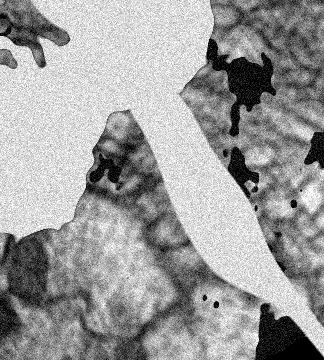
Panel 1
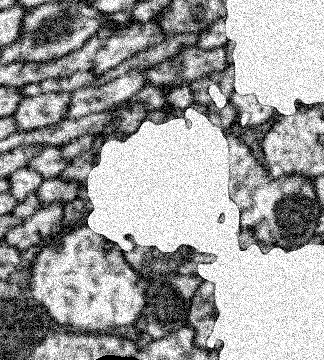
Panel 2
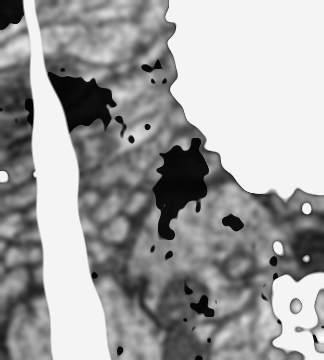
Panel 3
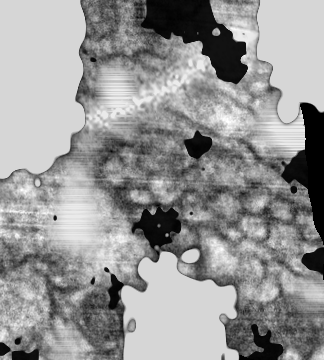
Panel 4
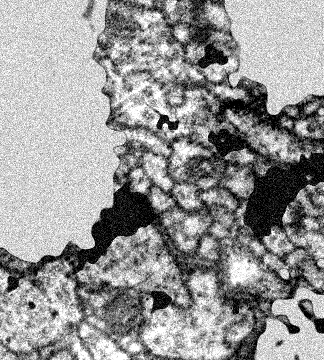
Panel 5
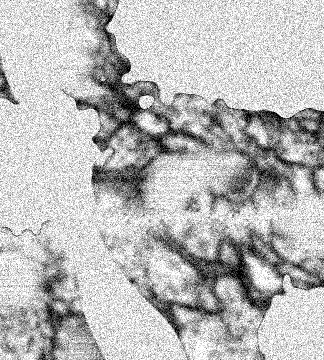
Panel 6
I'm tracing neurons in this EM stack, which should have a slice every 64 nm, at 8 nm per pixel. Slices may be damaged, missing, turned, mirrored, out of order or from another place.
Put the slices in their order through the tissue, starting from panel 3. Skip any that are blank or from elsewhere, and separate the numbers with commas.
3, 2, 1, 4, 6, 5

